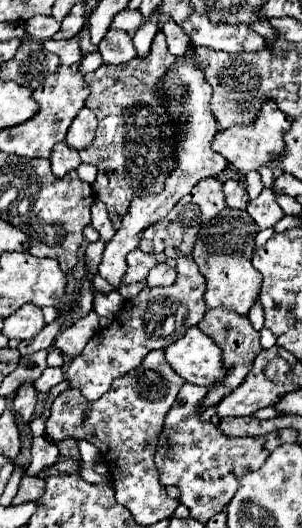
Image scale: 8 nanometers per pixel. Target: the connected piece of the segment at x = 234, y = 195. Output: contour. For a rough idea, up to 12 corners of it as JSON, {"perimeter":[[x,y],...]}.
{"perimeter":[[238,180],[224,182],[230,208],[246,210],[248,194]]}

